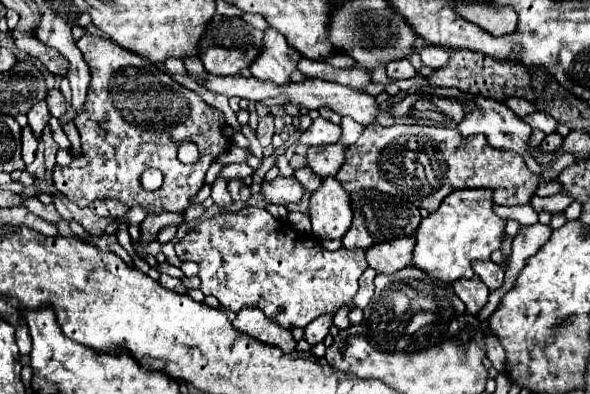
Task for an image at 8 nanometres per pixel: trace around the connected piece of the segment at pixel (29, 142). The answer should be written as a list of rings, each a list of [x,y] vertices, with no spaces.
[[[28,127],[22,129],[22,159],[24,159],[26,165],[30,165],[34,161],[36,147],[38,147],[38,141],[36,141],[34,133]]]

